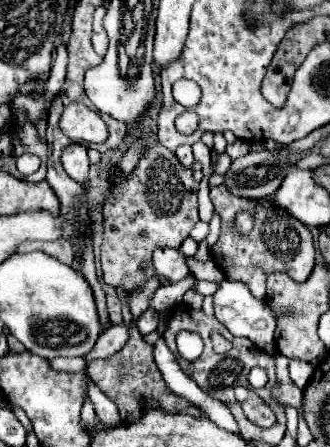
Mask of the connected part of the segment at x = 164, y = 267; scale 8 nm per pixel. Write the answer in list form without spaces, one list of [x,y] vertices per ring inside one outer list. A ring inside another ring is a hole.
[[[158,248],[154,252],[154,268],[160,276],[166,276],[170,282],[178,282],[190,274],[184,254],[176,248]]]

